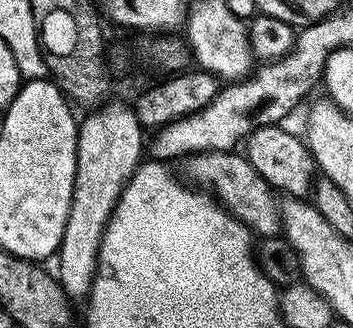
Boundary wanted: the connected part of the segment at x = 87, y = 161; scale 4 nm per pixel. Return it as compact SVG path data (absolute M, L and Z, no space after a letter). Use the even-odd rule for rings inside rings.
M106 101L86 113L89 115L80 119L77 128L77 159L71 208L67 212L67 228L63 228L61 246L55 255L55 277L70 300L88 299L93 277L97 274L97 257L103 232L109 217L113 215L113 209L117 207L123 188L143 161L143 147L147 138L133 107L113 101Z

